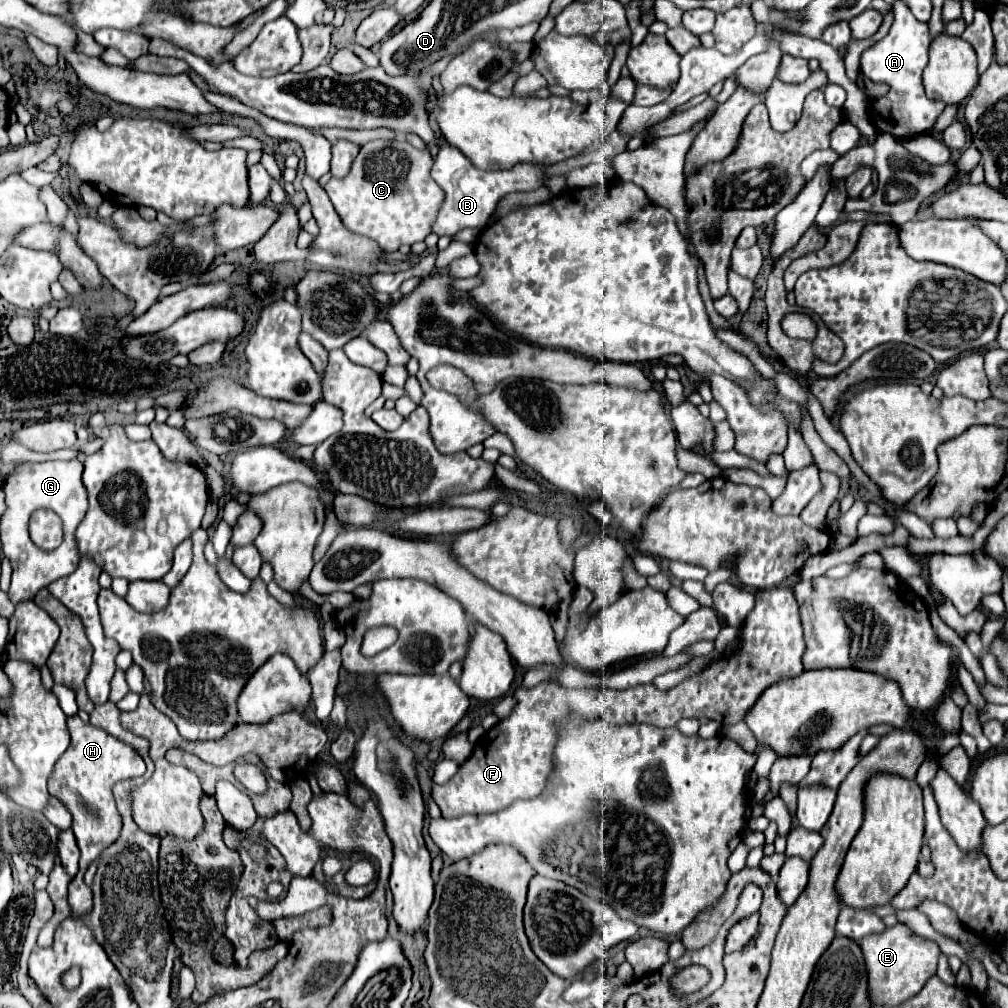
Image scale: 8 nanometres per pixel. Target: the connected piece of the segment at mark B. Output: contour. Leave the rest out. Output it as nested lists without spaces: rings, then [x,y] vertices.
[[[443,144],[439,150],[431,176],[445,192],[445,200],[439,208],[439,214],[433,222],[433,232],[437,236],[453,236],[463,228],[485,228],[489,216],[495,214],[499,202],[513,192],[533,192],[543,186],[545,164],[515,164],[507,170],[481,170],[471,164],[467,156],[461,154],[455,146]]]

